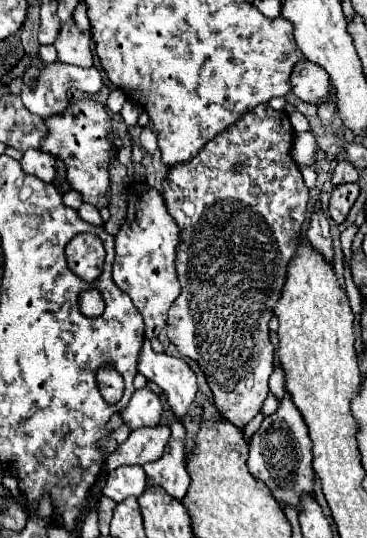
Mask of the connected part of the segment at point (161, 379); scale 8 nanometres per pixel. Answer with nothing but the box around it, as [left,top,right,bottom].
[138,339,196,419]

